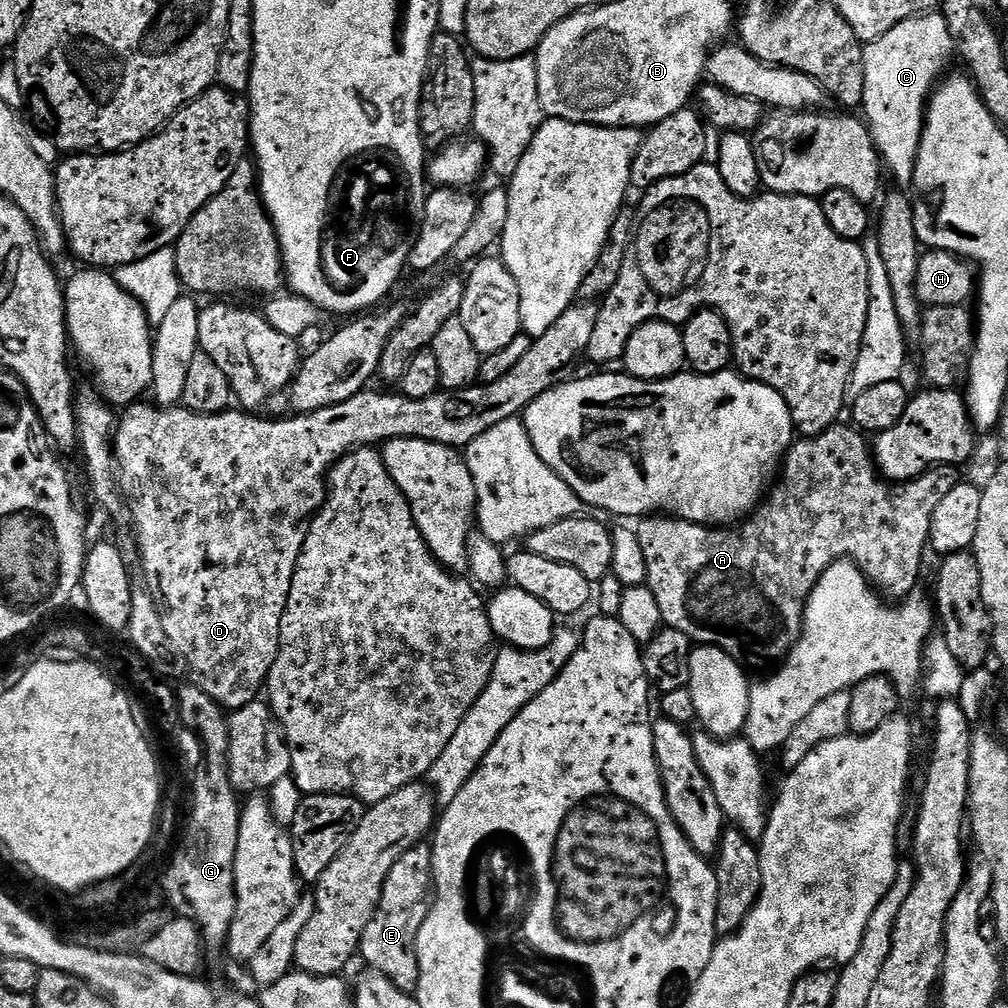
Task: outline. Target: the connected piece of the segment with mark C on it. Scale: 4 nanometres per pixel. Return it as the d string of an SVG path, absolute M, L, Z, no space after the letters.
M943 14L912 16L864 48L862 116L887 175L889 172L905 186L914 178L929 99L949 71L952 56L954 60L954 45Z

